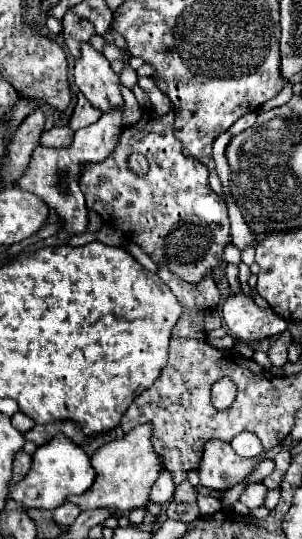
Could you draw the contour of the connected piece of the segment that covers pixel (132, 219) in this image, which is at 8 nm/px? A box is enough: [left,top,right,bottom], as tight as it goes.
[80,111,232,283]

